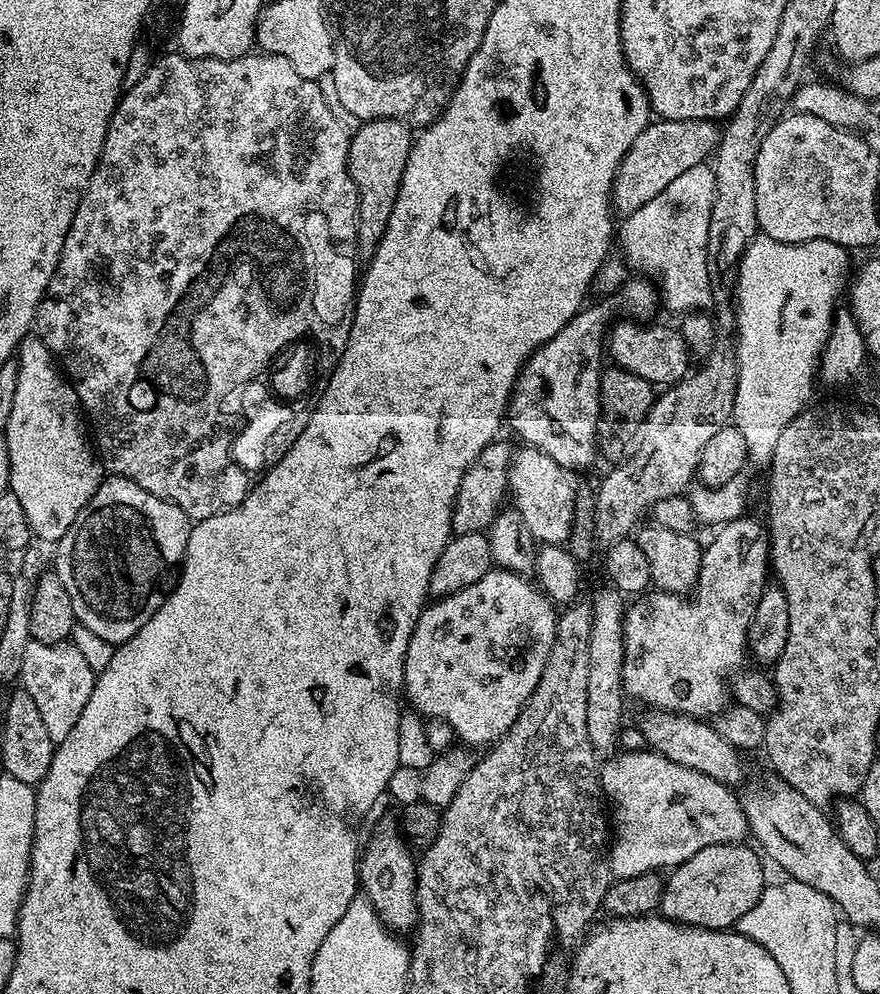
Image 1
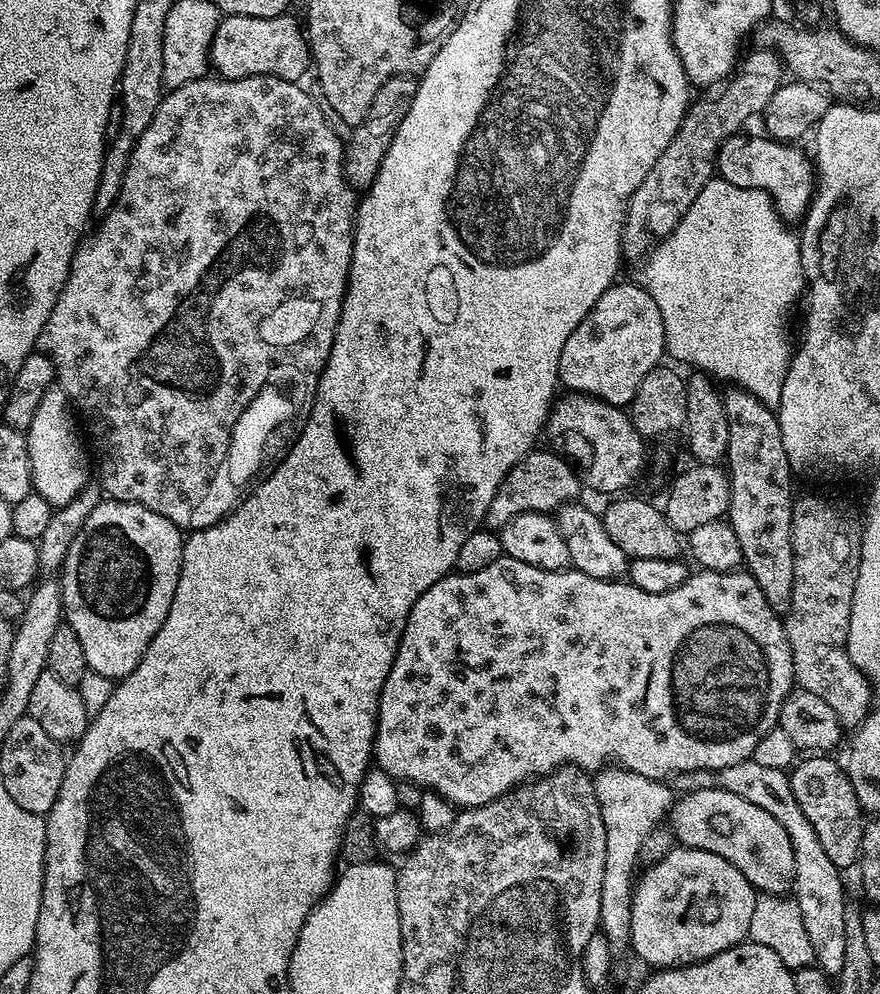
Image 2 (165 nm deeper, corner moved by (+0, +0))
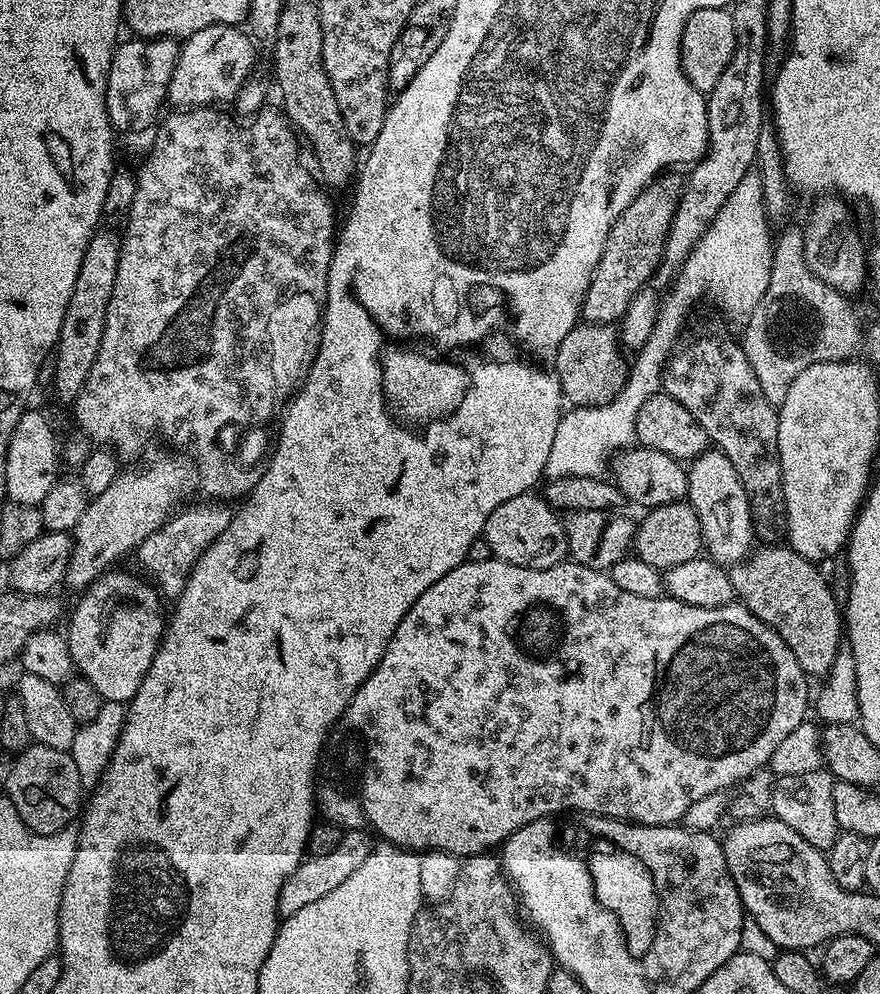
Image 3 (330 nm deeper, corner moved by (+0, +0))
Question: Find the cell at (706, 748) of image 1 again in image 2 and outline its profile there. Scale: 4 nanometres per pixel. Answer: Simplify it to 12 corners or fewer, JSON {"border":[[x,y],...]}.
{"border":[[749,758],[719,787],[771,814],[790,834],[791,891],[815,963],[845,961],[846,898],[802,814],[789,773]]}

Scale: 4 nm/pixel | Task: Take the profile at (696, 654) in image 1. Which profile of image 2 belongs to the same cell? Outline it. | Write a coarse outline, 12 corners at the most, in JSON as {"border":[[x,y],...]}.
{"border":[[502,554],[410,610],[374,764],[460,810],[755,753],[746,570]]}

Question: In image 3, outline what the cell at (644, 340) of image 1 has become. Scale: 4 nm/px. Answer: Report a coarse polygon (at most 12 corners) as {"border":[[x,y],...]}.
{"border":[[584,322],[562,338],[563,399],[610,402],[624,384],[613,325]]}

